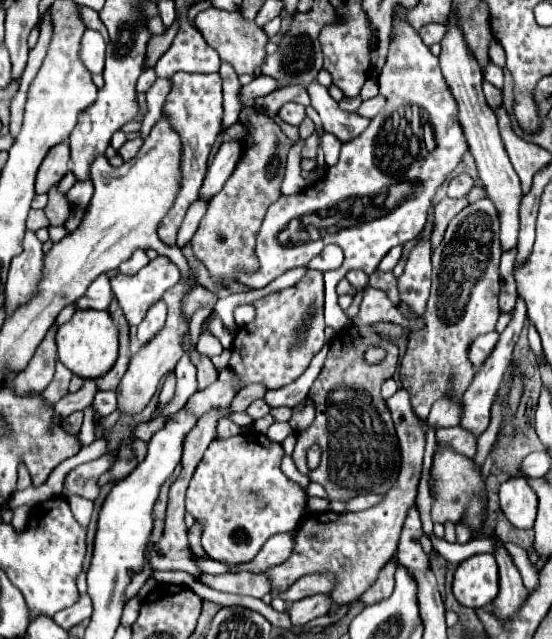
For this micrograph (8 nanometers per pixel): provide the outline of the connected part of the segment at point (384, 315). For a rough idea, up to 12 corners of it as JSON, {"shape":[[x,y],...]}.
{"shape":[[364,287],[364,299],[354,327],[378,321],[412,325],[390,303],[384,291]]}

